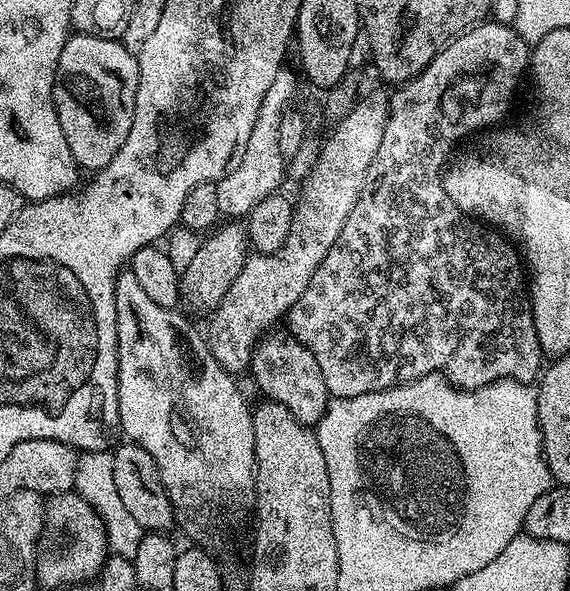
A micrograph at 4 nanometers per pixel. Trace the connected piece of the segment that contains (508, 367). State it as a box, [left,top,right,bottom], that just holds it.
[286,22,542,400]

